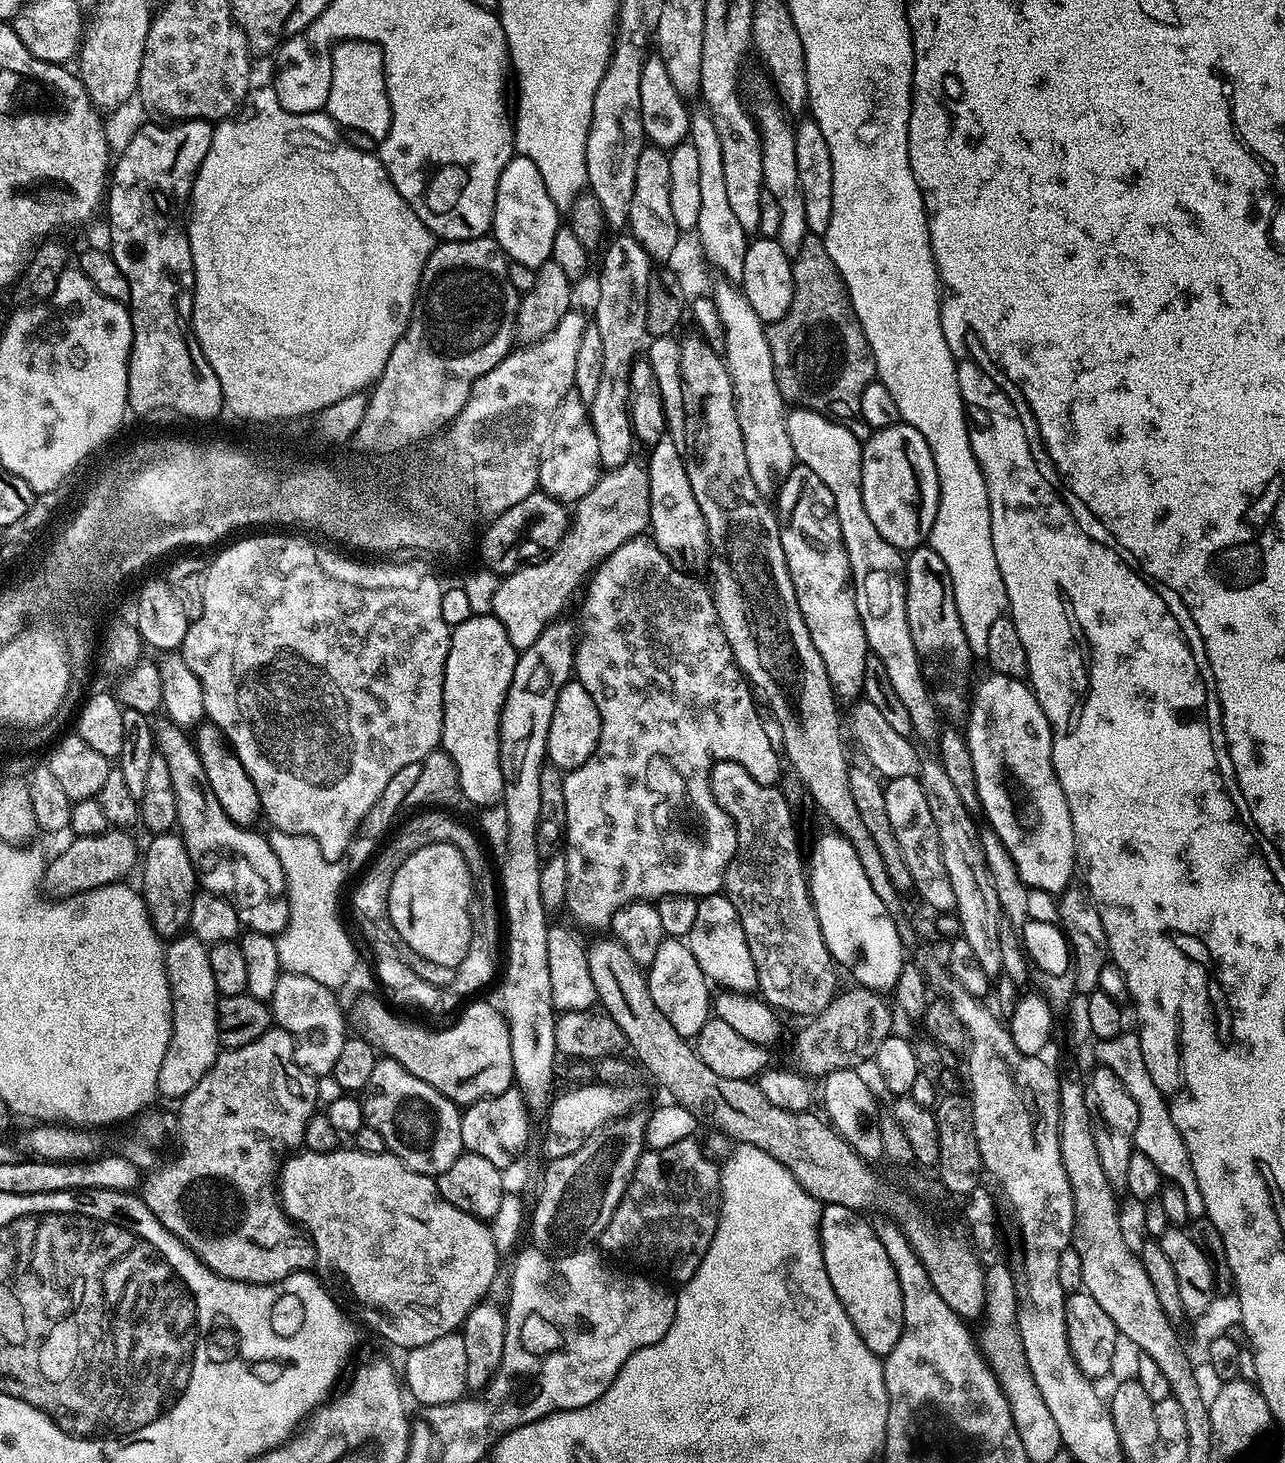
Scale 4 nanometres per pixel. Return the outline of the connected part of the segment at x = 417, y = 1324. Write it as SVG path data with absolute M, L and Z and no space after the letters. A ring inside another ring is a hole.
M337 1147L335 1152L297 1151L289 1155L278 1168L278 1195L285 1214L293 1224L299 1226L316 1247L315 1267L321 1273L340 1272L342 1279L348 1283L348 1292L360 1304L368 1309L364 1312L364 1320L380 1336L385 1336L396 1348L407 1350L426 1346L426 1342L434 1342L446 1334L457 1331L463 1325L466 1314L485 1299L484 1296L492 1288L496 1280L496 1271L500 1268L502 1253L496 1247L492 1237L492 1229L483 1220L464 1212L458 1206L446 1202L438 1190L435 1179L431 1176L422 1176L419 1172L410 1170L397 1156L385 1151L382 1154L366 1154L356 1151L355 1147Z

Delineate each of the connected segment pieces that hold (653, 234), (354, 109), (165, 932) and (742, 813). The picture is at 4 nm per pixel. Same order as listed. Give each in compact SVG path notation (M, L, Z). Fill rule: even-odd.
M646 146L642 154L638 154L638 170L634 174L634 198L630 198L630 214L627 227L630 235L646 250L646 254L656 262L667 262L673 247L677 245L681 230L678 222L674 222L674 213L670 210L670 158L665 149Z
M341 40L332 50L332 77L328 91L326 111L341 129L353 128L356 132L365 132L373 142L384 140L390 130L390 102L384 77L384 51L379 44L371 40Z
M175 831L162 832L153 835L151 839L148 844L148 857L145 860L143 857L142 860L142 868L144 864L142 895L157 936L175 938L188 928L192 900L198 891L196 867L190 862L190 854L186 854L186 846Z
M733 760L716 761L710 779L718 806L728 812L736 826L736 856L724 871L722 892L730 902L734 902L734 910L738 910L738 918L750 946L750 958L754 958L759 995L777 1013L793 1012L796 1016L813 1018L826 1010L838 993L838 965L822 938L812 896L808 893L806 860L800 857L800 844L796 841L796 828L792 825L792 808L787 798L778 789L772 788L776 786L755 780L741 764Z

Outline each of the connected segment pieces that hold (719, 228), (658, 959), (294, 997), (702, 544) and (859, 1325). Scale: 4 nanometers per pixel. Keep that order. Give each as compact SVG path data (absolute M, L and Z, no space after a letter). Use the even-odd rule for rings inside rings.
M693 111L688 121L690 143L698 146L698 194L702 198L694 232L704 247L707 263L716 272L720 271L725 281L740 282L750 236L742 230L742 225L738 223L738 217L733 213L726 195L726 181L722 170L722 141L718 138L718 126L714 126L707 111L699 111Z
M666 938L658 946L658 954L654 954L654 962L647 965L646 975L650 998L654 998L654 1006L662 1010L662 1015L686 1038L700 1035L702 1026L710 1018L714 1008L714 996L710 989L710 981L702 974L702 966L698 966L698 958L688 949L687 943L680 938Z
M281 971L270 1001L273 1021L285 1028L296 1043L298 1066L317 1078L332 1075L334 1062L338 1062L342 1046L350 1038L344 1025L346 1012L340 1009L340 1000L336 996L339 995L333 989L322 986L322 982L314 982L314 978L306 978L306 974Z
M672 438L659 440L657 444L651 445L646 463L648 474L648 497L650 498L650 536L655 540L657 546L666 554L670 563L675 564L681 570L696 570L700 563L709 559L708 535L706 534L706 522L702 518L702 510L698 510L698 498L694 498L694 490L690 486L688 477L689 465L684 464L680 457L680 448L677 441Z
M826 1204L820 1210L820 1246L826 1262L826 1274L830 1274L830 1286L838 1294L838 1302L846 1310L854 1330L866 1342L866 1346L881 1358L890 1354L902 1334L902 1290L898 1286L898 1274L890 1266L886 1246L878 1242L875 1227L864 1221L865 1217L853 1208Z

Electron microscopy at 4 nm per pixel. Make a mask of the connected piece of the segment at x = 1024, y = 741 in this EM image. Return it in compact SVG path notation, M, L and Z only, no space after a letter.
M988 674L988 677L981 682L980 685L973 687L970 692L970 703L966 713L966 721L968 720L968 730L966 729L966 739L968 741L968 749L970 750L970 758L974 764L974 778L978 786L978 798L980 799L979 811L984 812L987 823L998 834L998 838L1002 838L1002 842L1006 846L1006 850L1010 854L1010 858L1014 862L1014 866L1018 870L1018 874L1022 878L1022 882L1026 882L1026 886L1031 890L1039 890L1042 892L1050 892L1059 894L1073 883L1072 871L1077 871L1078 861L1076 858L1076 839L1074 838L1074 826L1070 818L1070 806L1066 806L1066 798L1062 794L1062 786L1060 780L1056 776L1056 771L1052 765L1052 729L1048 727L1048 719L1046 714L1041 710L1040 704L1036 701L1036 695L1032 693L1031 687L1024 680L1015 680L1009 676L998 676Z

